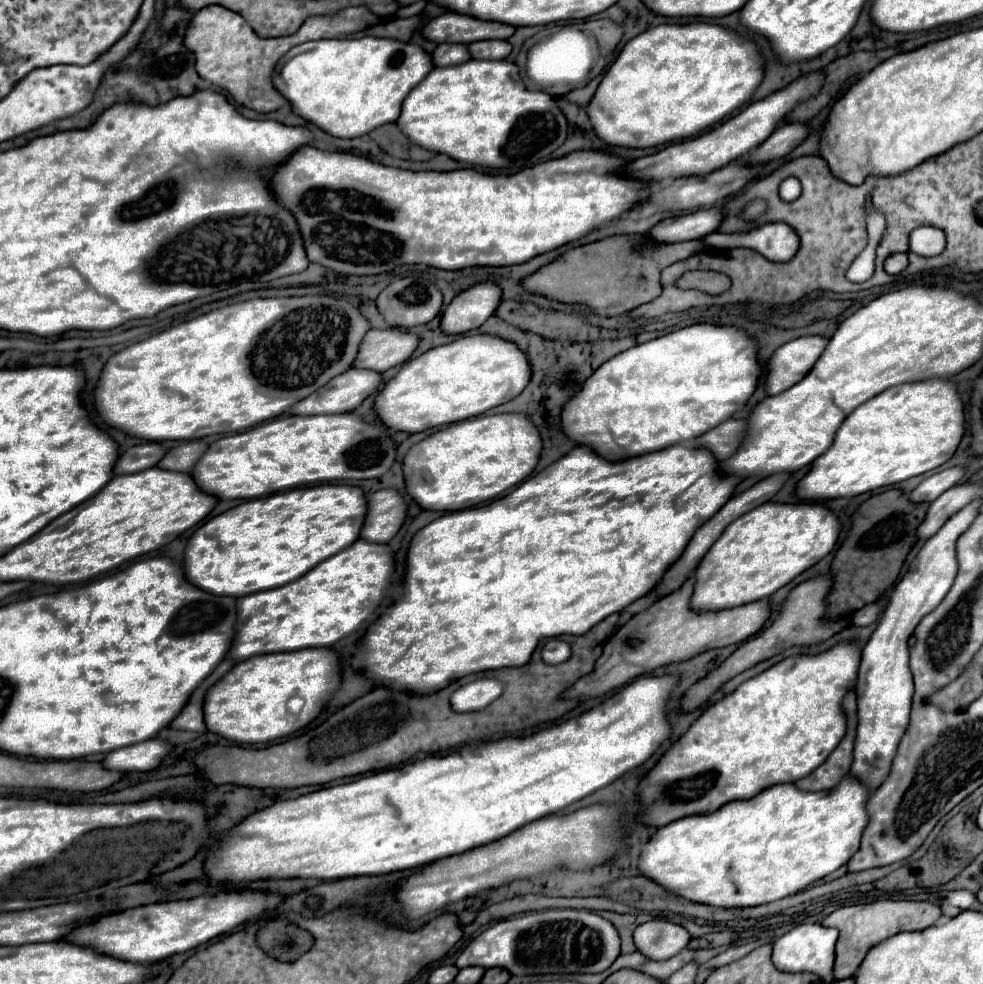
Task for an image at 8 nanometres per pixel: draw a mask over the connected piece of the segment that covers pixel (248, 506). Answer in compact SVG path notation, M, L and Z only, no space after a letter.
M311 485L245 501L203 523L185 549L185 577L215 595L251 595L283 587L359 539L367 497L355 485Z

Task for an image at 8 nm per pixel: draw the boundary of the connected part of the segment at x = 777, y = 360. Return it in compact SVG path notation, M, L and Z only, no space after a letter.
M807 335L779 347L769 359L767 395L777 395L797 385L823 355L827 341L821 335Z

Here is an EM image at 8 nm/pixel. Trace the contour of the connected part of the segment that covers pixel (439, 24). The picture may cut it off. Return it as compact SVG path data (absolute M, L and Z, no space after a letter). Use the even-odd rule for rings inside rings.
M443 13L431 19L423 35L435 43L473 43L481 39L509 39L517 27L497 23L497 21L481 21L461 13Z

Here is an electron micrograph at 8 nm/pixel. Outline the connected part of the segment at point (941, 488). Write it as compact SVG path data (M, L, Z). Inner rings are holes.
M957 465L957 467L949 467L949 469L941 471L941 473L935 473L929 479L925 479L915 491L911 491L909 499L915 501L915 503L921 503L921 501L929 501L931 503L941 493L945 493L949 487L957 485L965 477L965 471L967 471L967 467Z

